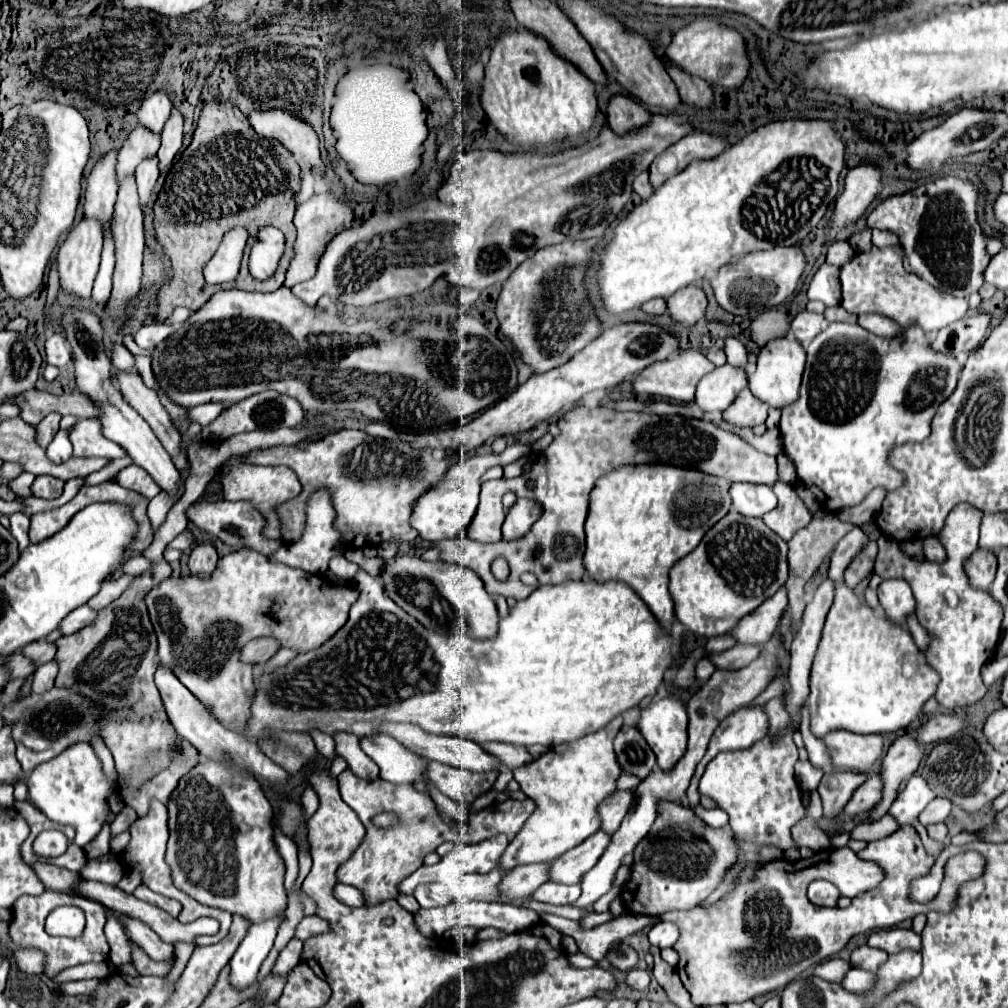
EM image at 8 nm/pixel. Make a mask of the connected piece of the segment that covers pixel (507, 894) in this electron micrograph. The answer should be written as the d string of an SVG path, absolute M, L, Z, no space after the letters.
M546 862L526 864L526 866L518 866L510 870L508 876L500 884L502 896L510 900L510 898L522 898L522 896L534 894L534 890L540 884L548 882L548 872L550 872L550 864Z

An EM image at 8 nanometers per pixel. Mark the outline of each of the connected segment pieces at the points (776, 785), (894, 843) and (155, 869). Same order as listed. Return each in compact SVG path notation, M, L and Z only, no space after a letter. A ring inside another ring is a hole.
M774 698L766 706L770 718L770 732L764 740L756 742L748 750L720 752L704 770L700 778L700 794L710 796L718 808L730 816L730 826L740 844L738 862L760 862L758 848L764 844L788 850L794 846L790 828L804 818L804 806L798 782L794 780L794 764L798 762L798 748L792 742L792 734L786 732L778 742L772 738L788 728L788 714L782 698Z
M902 826L892 836L870 842L858 856L844 846L814 854L812 858L816 858L816 864L812 864L812 858L796 862L784 858L772 860L760 866L752 880L736 886L730 894L706 908L698 906L662 914L660 920L670 920L680 928L680 938L674 944L674 950L680 954L678 976L690 992L692 1002L696 1006L746 1002L772 990L780 990L808 972L810 966L818 966L826 958L838 954L856 934L874 928L890 928L930 910L950 912L950 908L956 906L960 886L982 876L986 868L986 860L978 852L962 852L960 856L950 858L940 894L932 902L922 904L910 898L910 886L916 878L928 874L933 857L924 850L922 840L912 826ZM818 879L832 882L842 896L852 898L852 904L848 908L814 906L808 900L807 888Z
M152 800L150 804L150 810L146 816L140 816L136 822L130 824L128 832L130 832L130 842L128 846L118 854L118 862L122 864L122 868L130 868L132 872L140 872L142 874L142 884L152 888L152 892L158 892L158 894L164 894L168 898L174 898L182 904L182 912L178 916L178 920L184 924L194 922L196 918L200 916L210 916L214 920L220 922L220 930L216 936L204 936L203 939L196 939L197 946L208 946L220 942L226 934L228 934L228 928L230 928L230 922L232 922L232 914L230 912L224 912L220 908L210 908L210 906L204 906L196 900L192 900L188 894L180 892L174 884L172 884L172 878L170 878L170 868L168 864L164 862L164 852L166 852L166 842L168 842L168 826L166 826L166 806L160 804L160 800Z

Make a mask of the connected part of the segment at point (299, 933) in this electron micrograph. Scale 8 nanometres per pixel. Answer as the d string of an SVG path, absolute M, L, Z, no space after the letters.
M304 916L302 922L296 926L294 938L308 940L312 936L318 936L320 932L326 932L326 930L328 930L328 922L322 920L320 916Z

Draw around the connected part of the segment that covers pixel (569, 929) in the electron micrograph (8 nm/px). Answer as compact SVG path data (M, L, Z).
M540 914L540 918L547 922L545 924L560 930L562 934L572 936L576 940L580 952L594 960L602 960L608 952L608 946L612 946L614 942L626 940L628 936L640 932L642 928L654 926L658 922L658 918L652 918L652 916L628 914L628 916L618 916L610 922L594 926L594 928L582 928L574 920L552 916L552 914Z

